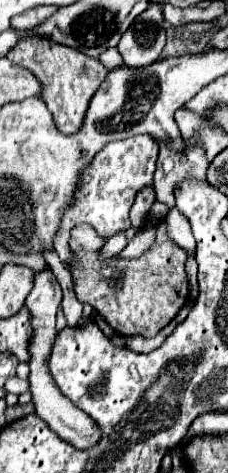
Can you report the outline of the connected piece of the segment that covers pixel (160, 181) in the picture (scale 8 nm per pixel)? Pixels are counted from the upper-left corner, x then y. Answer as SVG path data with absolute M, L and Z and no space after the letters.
M152 135L152 139L158 143L159 147L153 183L156 201L160 201L172 209L176 183L186 177L194 177L194 179L204 181L209 162L206 161L206 153L200 145L192 147L186 143L184 153L180 153L180 151L168 149L168 143L160 141L158 137Z

